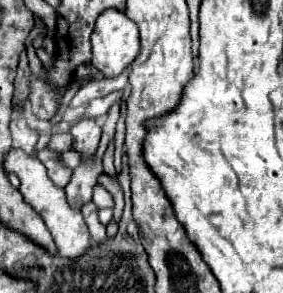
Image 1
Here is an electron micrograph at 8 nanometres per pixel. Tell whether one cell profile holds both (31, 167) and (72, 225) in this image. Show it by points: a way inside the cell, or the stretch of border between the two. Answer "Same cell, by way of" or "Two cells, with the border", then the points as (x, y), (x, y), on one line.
Same cell, by way of (46, 196)

